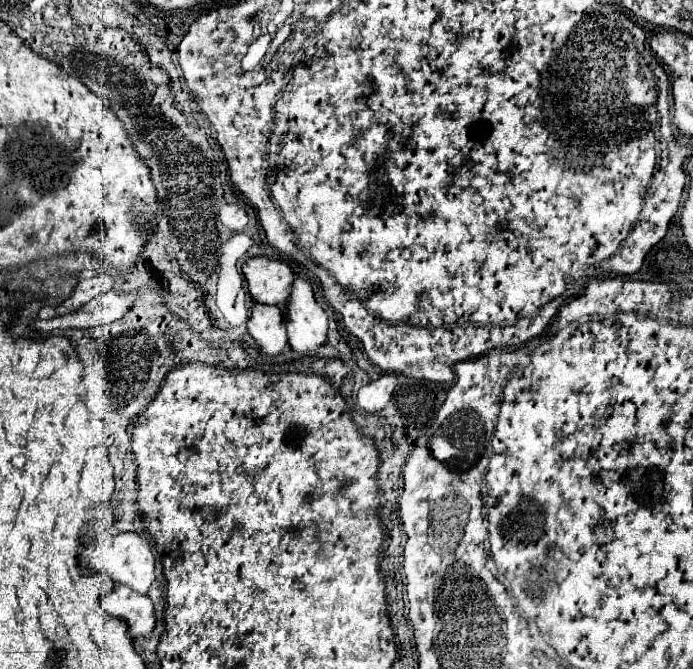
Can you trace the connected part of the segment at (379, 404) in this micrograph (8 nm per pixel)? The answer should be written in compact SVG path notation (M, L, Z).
M384 374L378 380L362 386L356 396L356 404L360 410L374 414L384 410L388 400L392 398L392 392L396 388L396 376L394 374Z

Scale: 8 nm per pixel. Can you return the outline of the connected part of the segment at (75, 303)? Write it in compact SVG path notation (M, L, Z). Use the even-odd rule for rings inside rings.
M100 274L100 276L96 276L96 278L90 278L90 280L78 278L78 282L76 282L72 294L66 298L66 302L62 302L62 304L58 304L58 306L44 306L44 308L38 312L38 320L48 320L48 318L54 318L54 316L58 316L58 314L74 312L76 308L80 308L82 304L86 304L86 302L92 300L94 296L112 290L112 286L114 286L114 280L112 280L112 276L108 276L108 274Z

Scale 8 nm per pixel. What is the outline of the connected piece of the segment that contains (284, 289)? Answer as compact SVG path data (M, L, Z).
M248 258L242 266L250 294L260 304L284 308L288 304L294 272L286 262L268 258Z

